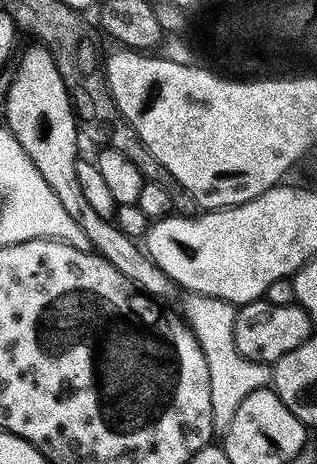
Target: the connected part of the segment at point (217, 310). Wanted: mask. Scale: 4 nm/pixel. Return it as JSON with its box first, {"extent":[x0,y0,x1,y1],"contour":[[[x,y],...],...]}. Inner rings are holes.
{"extent":[182,293,274,432],"contour":[[[188,293],[184,298],[186,298],[183,302],[184,311],[182,310],[184,319],[194,332],[202,354],[206,358],[210,382],[210,403],[213,407],[212,427],[222,432],[227,429],[229,420],[233,418],[241,400],[250,391],[266,389],[272,383],[274,369],[268,363],[249,361],[237,352],[233,341],[236,307],[230,302],[192,293]]]}

